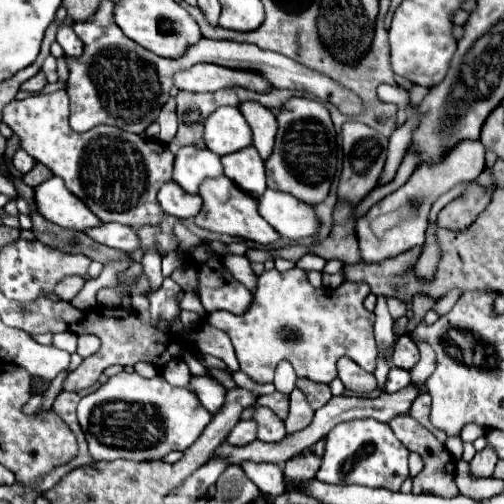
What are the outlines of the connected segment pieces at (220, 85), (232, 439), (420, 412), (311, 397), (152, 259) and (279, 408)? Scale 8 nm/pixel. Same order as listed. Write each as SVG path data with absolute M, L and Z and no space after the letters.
M197 64L191 70L177 72L175 86L189 92L217 92L235 86L253 92L269 92L273 88L261 74L253 74L253 70L229 70L217 64Z
M241 420L229 434L227 442L235 446L243 446L247 442L253 442L257 438L257 422L253 420Z
M421 392L421 394L413 400L409 414L415 416L415 420L419 420L425 428L429 428L441 442L445 442L445 440L447 440L447 434L445 434L443 430L437 430L437 428L429 422L429 410L431 410L431 398L429 398L427 392Z
M299 378L297 386L305 392L309 404L313 404L311 408L315 408L315 410L321 408L321 406L325 406L333 398L329 384L319 384L319 382L313 382L309 378Z
M151 248L145 252L145 258L143 258L143 272L149 276L149 282L151 282L151 288L157 290L163 282L163 276L161 276L161 254Z
M273 392L273 394L269 394L269 396L259 396L259 398L257 398L257 404L271 408L281 420L287 418L287 410L289 410L289 396L287 396L287 394Z

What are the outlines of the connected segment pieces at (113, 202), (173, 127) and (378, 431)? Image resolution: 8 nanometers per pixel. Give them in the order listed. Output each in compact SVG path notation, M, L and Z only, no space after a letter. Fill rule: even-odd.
M65 90L53 94L31 96L25 100L13 100L3 108L3 122L11 126L11 130L19 136L21 148L31 154L37 162L45 164L55 176L63 178L65 186L101 218L101 222L119 222L131 228L141 226L159 226L163 222L165 212L157 202L157 192L169 180L173 180L173 154L167 144L159 140L145 140L139 134L121 130L117 126L95 126L89 132L77 134L69 128L69 98Z
M169 98L167 104L161 108L161 116L159 116L159 126L161 126L161 134L159 138L163 142L169 142L175 132L177 132L177 114L175 114L175 98Z
M373 418L349 420L337 424L327 434L323 464L317 470L315 478L331 484L361 484L369 488L401 490L401 484L409 476L407 454L409 450L401 446L401 440L393 434L389 424L377 422Z

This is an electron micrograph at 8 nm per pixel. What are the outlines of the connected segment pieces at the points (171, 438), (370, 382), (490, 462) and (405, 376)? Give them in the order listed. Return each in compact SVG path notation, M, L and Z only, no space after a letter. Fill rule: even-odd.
M137 372L111 376L77 406L79 424L95 460L161 460L171 450L189 448L209 424L211 412L187 388L171 386L161 374L143 378Z
M341 358L337 362L337 368L339 368L339 378L347 390L353 390L357 394L367 394L377 386L375 376L369 374L367 370L361 370L361 366L357 366L357 362L353 362L351 358Z
M485 446L481 452L475 454L475 458L469 462L473 476L491 476L497 462L497 452L491 446Z
M393 366L393 368L389 370L387 382L385 382L385 390L387 390L387 392L397 392L397 390L409 386L409 382L411 382L409 372L407 372L407 370L401 370L401 368L397 368L397 366Z

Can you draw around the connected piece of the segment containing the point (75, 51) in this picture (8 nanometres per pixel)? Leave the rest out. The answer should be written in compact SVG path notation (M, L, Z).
M61 26L57 32L57 42L65 50L67 56L79 56L83 52L83 44L79 42L77 34L73 32L71 26Z

